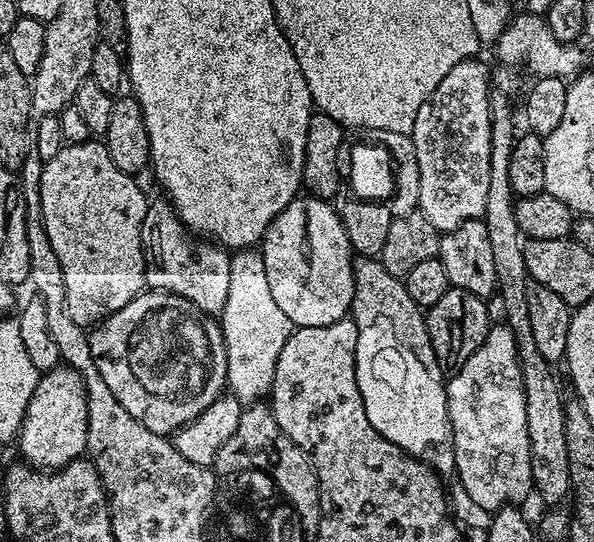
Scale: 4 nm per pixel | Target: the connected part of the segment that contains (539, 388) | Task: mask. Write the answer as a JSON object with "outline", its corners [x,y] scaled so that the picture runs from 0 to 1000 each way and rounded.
{"outline":[[[840,164],[827,170],[828,282],[825,284],[823,356],[818,358],[816,389],[811,397],[816,423],[823,423],[823,445],[830,465],[830,491],[837,496],[840,528],[837,541],[850,555],[852,601],[859,603],[870,629],[870,651],[877,673],[877,696],[884,710],[884,773],[891,784],[894,815],[894,889],[899,911],[909,913],[921,932],[941,928],[961,913],[958,887],[958,828],[951,823],[951,734],[941,716],[936,679],[911,659],[897,631],[897,605],[891,601],[891,509],[884,496],[880,452],[884,435],[867,400],[870,362],[857,341],[857,290],[870,255],[867,212],[860,207],[860,183]]]}

